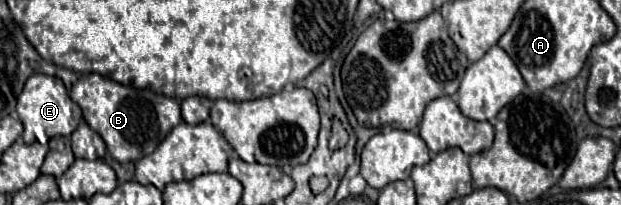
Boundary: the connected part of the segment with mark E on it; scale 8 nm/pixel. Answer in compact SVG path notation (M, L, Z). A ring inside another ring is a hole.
M42 73L28 77L28 83L24 85L24 91L18 97L18 107L16 109L18 109L20 121L24 123L24 135L17 141L40 143L40 145L48 147L48 150L48 142L52 137L70 135L82 120L82 110L68 97L64 83L58 77L50 77L50 75L42 75Z

